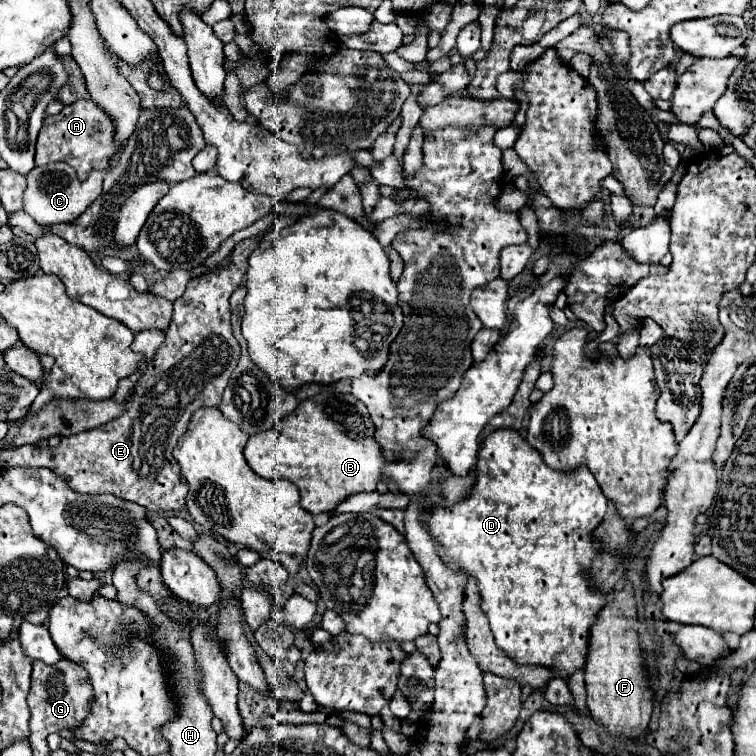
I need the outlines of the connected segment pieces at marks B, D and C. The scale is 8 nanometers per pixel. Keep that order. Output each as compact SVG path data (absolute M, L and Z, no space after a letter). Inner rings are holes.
M337 392L337 408L333 410L327 402L315 402L313 398L303 400L285 420L275 428L251 436L245 446L245 460L251 470L263 478L291 480L301 490L301 506L311 514L331 512L345 496L355 492L373 492L383 474L383 454L373 438L373 422L367 408L351 394Z
M497 428L483 438L475 482L465 500L435 508L427 520L431 536L441 544L441 558L451 568L461 568L479 580L481 608L489 618L491 632L501 650L517 664L543 664L559 672L561 678L583 668L589 628L597 612L607 604L607 596L599 596L589 584L589 566L601 544L593 538L593 530L605 518L609 500L601 492L595 476L585 468L573 472L557 472L549 468L541 452L533 450L521 432Z
M49 162L45 166L35 166L33 172L29 172L27 188L23 196L23 210L41 226L53 226L59 222L73 222L77 216L81 216L87 206L101 194L105 170L93 170L85 180L79 180L75 176L73 168L63 162Z

